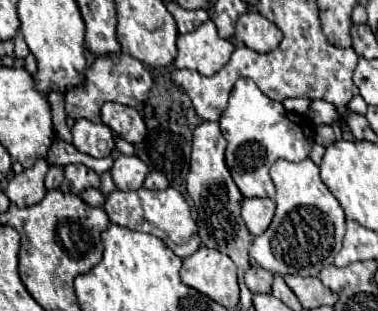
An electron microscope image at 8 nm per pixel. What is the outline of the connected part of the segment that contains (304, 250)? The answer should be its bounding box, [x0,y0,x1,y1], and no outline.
[249,158,345,276]

